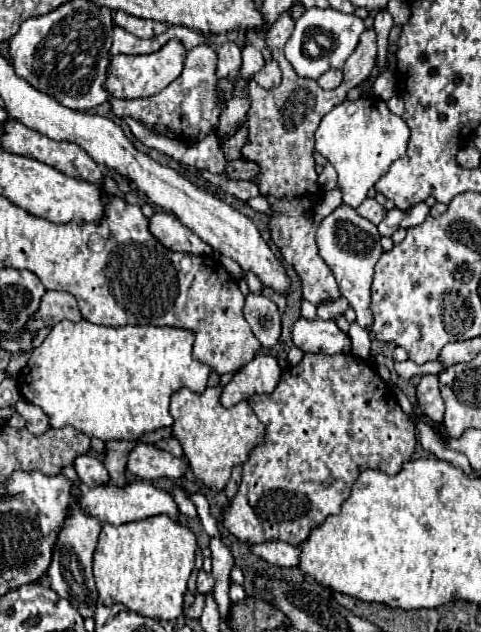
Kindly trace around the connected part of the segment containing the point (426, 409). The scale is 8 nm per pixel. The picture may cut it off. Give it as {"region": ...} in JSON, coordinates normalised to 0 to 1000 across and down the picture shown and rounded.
{"region":[[[879,593],[867,609],[867,641],[892,663],[921,663],[925,638],[913,622],[913,597]]]}

